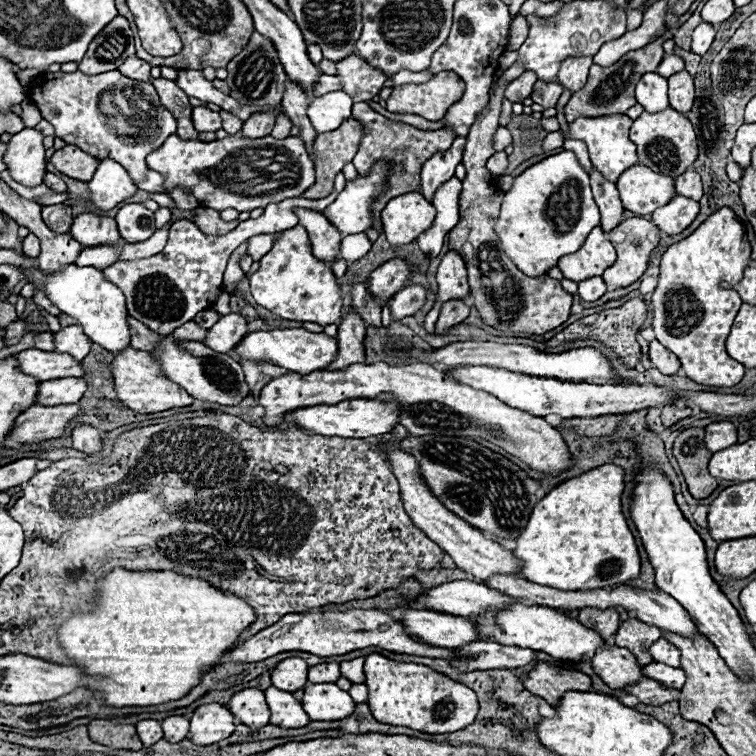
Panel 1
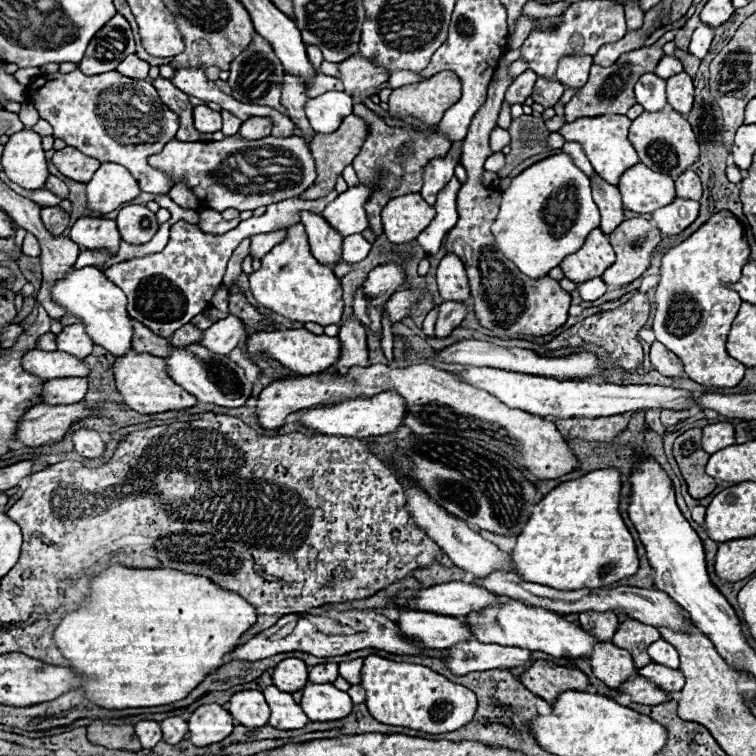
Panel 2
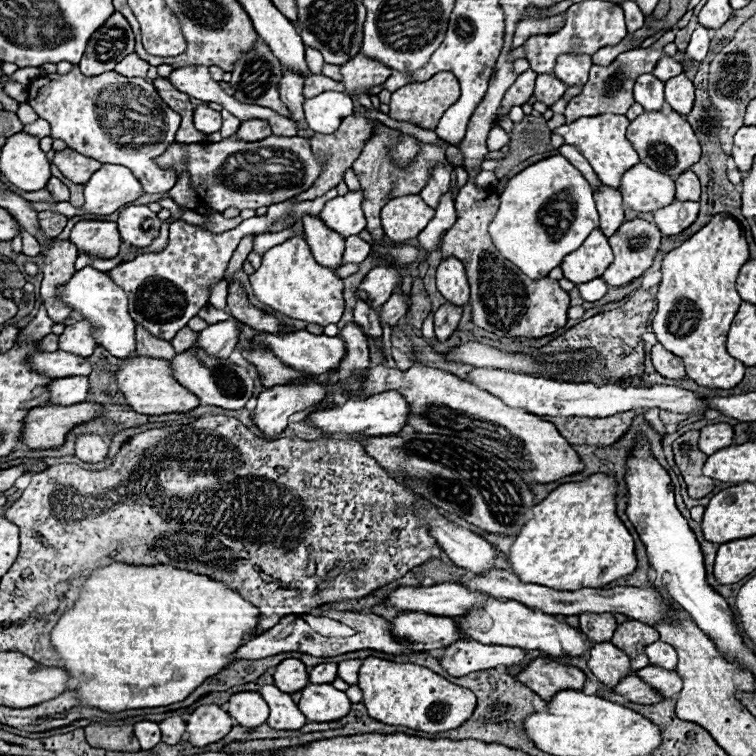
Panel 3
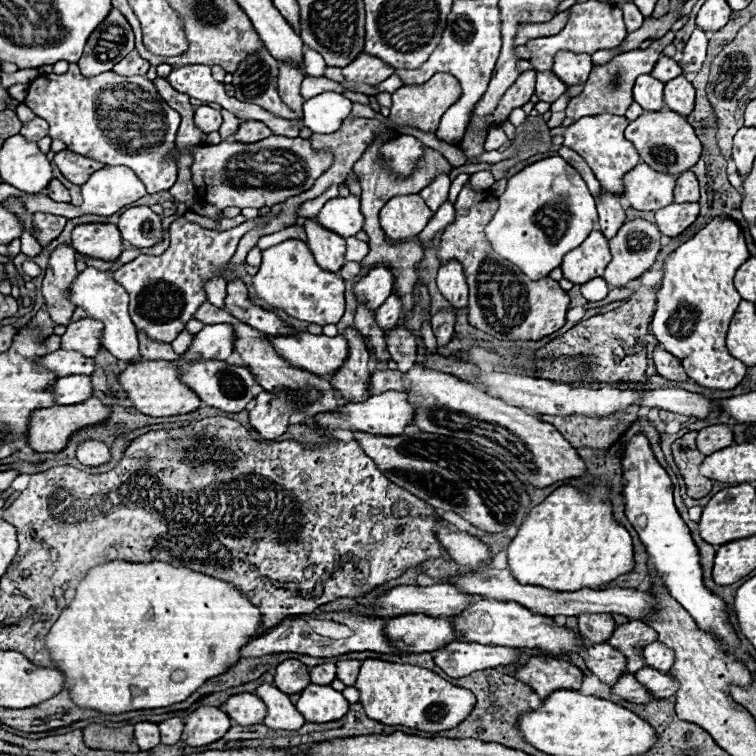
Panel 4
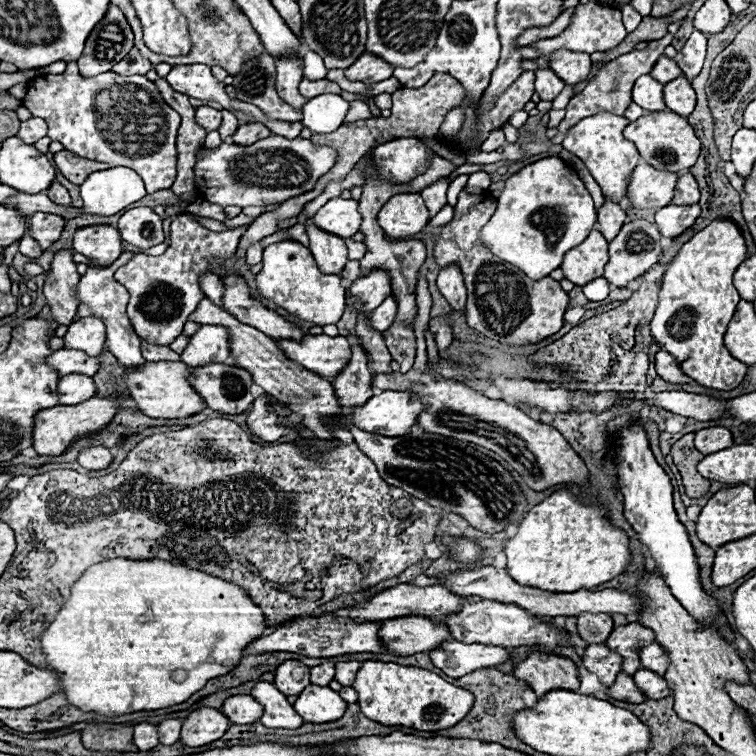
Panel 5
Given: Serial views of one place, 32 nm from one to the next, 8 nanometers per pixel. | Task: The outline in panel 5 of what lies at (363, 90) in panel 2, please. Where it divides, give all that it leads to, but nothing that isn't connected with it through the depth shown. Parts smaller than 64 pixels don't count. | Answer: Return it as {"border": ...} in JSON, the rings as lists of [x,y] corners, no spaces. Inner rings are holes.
{"border":[[[364,52],[354,62],[354,66],[350,66],[348,70],[344,70],[344,74],[346,74],[348,80],[364,82],[364,84],[374,84],[374,82],[388,80],[392,76],[392,70],[394,70],[392,64],[384,62],[382,58],[370,54],[370,52]]]}

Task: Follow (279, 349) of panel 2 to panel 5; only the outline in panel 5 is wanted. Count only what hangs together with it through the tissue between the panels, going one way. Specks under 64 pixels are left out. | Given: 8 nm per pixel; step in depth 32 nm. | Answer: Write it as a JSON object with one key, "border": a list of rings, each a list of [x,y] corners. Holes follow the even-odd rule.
{"border":[[[304,336],[302,342],[294,340],[280,340],[278,346],[284,350],[284,354],[304,366],[306,370],[324,376],[324,378],[336,378],[352,356],[352,346],[346,336]]]}

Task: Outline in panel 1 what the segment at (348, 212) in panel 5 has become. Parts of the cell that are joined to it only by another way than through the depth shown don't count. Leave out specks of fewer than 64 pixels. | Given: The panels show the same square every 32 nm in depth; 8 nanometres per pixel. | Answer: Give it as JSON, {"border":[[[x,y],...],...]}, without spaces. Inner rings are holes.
{"border":[[[376,164],[368,176],[358,176],[354,182],[348,182],[338,198],[324,210],[324,216],[344,236],[368,230],[372,226],[370,204],[378,194],[384,192],[388,176],[388,164]]]}

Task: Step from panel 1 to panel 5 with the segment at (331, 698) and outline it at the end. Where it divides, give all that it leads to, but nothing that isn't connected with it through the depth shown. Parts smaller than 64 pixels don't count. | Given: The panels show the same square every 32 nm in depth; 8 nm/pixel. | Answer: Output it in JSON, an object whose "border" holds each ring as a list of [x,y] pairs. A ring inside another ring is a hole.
{"border":[[[306,686],[298,700],[294,702],[294,710],[302,716],[304,722],[310,724],[324,724],[324,722],[334,722],[342,718],[346,712],[346,702],[340,698],[338,692],[330,690],[328,686],[320,688],[310,688]]]}

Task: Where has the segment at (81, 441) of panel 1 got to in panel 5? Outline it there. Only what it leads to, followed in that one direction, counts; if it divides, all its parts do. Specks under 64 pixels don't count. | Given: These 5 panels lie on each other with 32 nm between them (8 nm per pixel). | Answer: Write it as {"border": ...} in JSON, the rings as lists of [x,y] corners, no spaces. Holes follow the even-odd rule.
{"border":[[[92,446],[92,448],[80,452],[78,462],[80,462],[80,466],[86,468],[86,470],[102,470],[102,468],[108,468],[108,466],[110,466],[112,454],[110,454],[108,448]]]}

